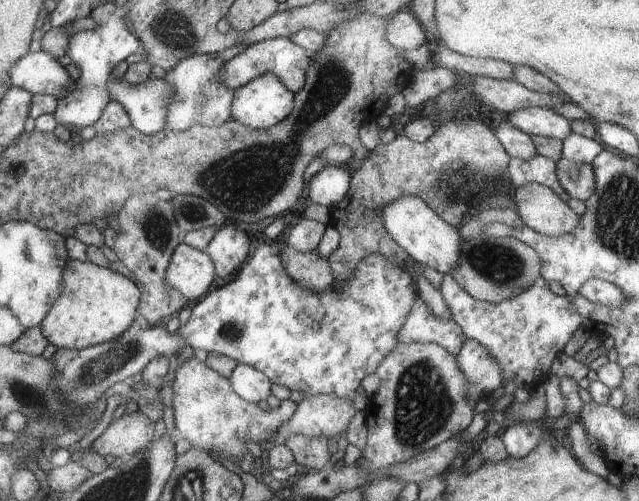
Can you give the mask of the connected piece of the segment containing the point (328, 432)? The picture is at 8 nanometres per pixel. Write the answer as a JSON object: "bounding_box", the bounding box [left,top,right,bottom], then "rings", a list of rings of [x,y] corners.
{"bounding_box":[273,394,357,445],"rings":[[[317,394],[303,398],[303,400],[298,403],[293,417],[283,423],[282,429],[278,431],[278,438],[274,439],[273,445],[283,444],[284,441],[293,434],[324,438],[341,436],[341,433],[346,433],[345,429],[349,427],[351,419],[353,419],[355,415],[357,415],[357,411],[355,411],[352,399],[348,397]]]}

